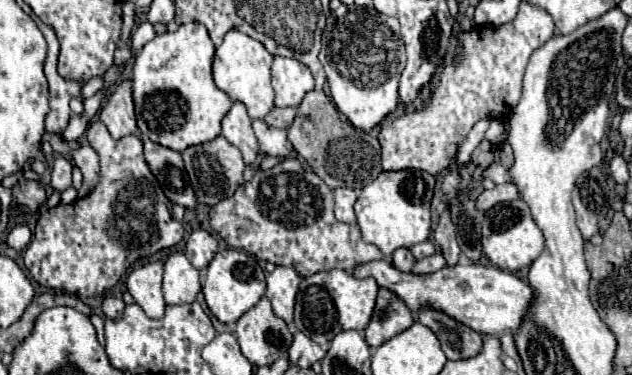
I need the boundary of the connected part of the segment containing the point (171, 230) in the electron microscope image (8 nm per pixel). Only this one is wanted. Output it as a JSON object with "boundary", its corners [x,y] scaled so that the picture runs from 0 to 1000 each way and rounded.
{"boundary":[[[147,320],[138,341],[138,368],[160,427],[157,491],[116,544],[93,539],[65,565],[36,688],[46,731],[65,763],[125,795],[153,795],[176,773],[214,699],[277,656],[293,613],[274,576],[252,485],[236,459],[226,427],[226,384],[217,363],[179,373],[166,331]]]}

